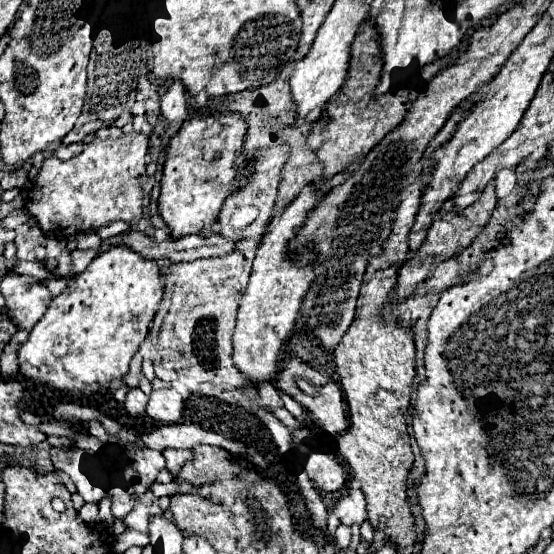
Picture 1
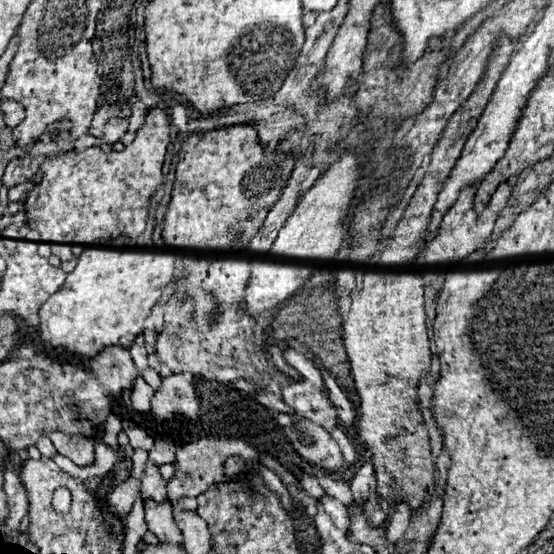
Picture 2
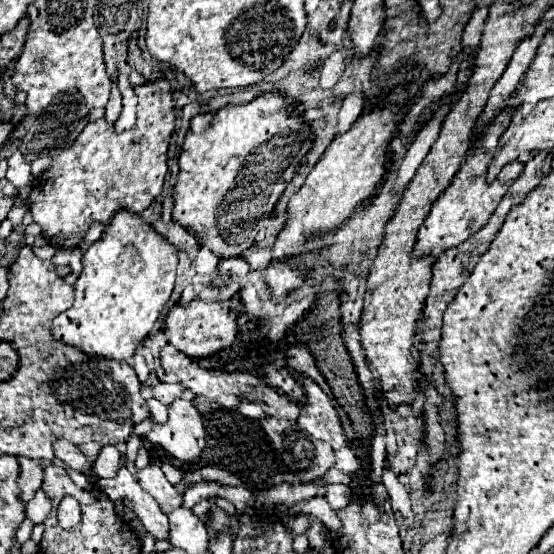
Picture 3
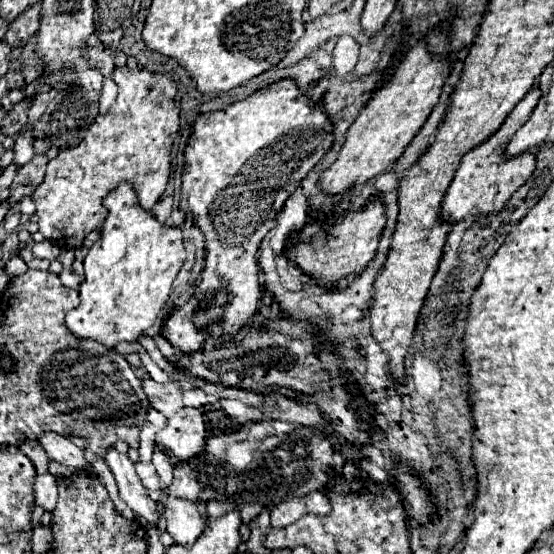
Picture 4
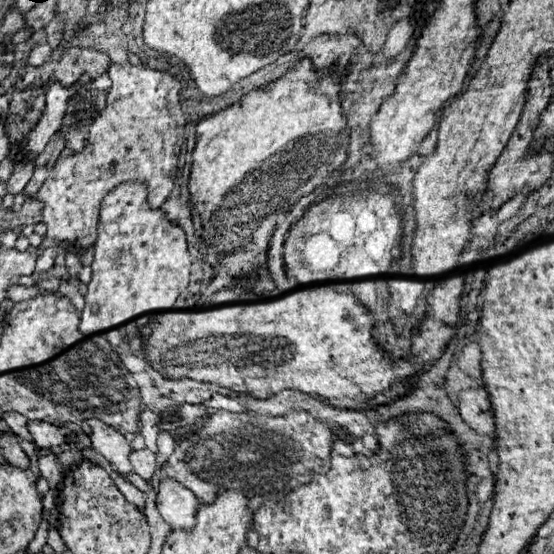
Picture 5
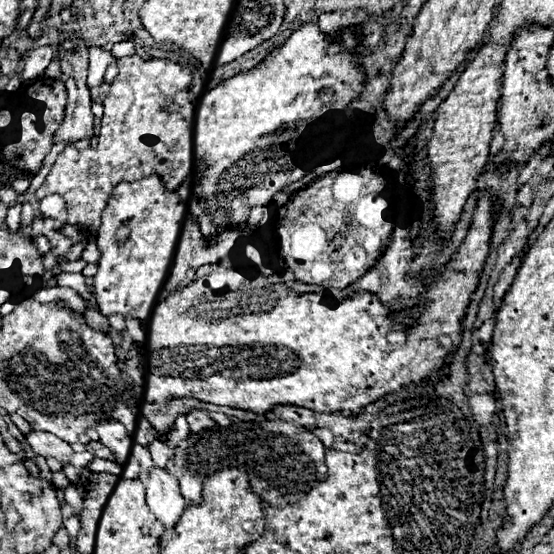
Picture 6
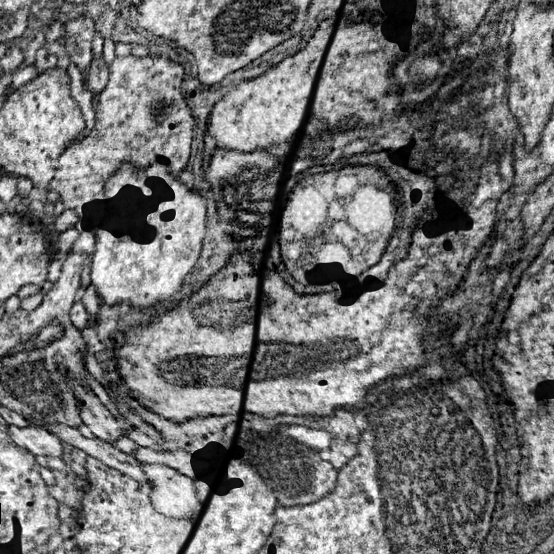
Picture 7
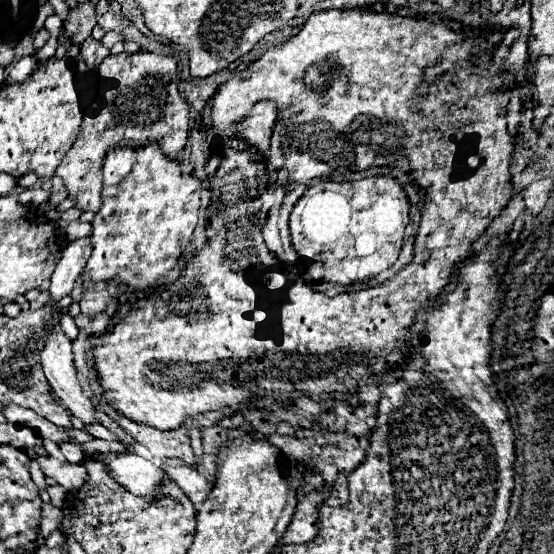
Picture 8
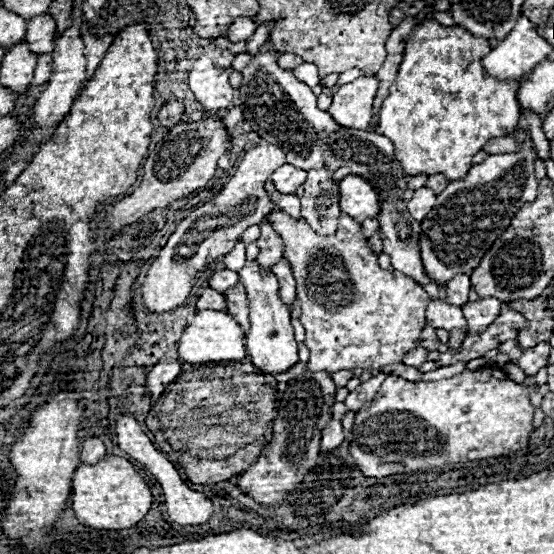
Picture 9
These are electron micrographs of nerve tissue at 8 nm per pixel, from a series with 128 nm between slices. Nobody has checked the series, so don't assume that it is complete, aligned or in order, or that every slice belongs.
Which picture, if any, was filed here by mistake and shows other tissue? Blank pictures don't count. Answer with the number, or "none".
9

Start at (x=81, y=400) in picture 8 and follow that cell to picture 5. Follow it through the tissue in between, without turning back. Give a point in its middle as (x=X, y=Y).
(x=104, y=438)

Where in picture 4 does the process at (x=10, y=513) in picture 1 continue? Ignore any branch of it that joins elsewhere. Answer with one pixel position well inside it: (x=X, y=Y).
(x=87, y=531)

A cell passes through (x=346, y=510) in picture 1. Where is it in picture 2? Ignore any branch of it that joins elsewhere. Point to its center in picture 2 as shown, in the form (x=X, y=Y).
(x=360, y=486)

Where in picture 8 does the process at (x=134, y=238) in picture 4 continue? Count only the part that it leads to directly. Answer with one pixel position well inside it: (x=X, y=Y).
(x=149, y=213)

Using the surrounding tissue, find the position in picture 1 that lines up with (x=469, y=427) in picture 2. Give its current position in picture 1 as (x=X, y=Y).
(x=469, y=442)

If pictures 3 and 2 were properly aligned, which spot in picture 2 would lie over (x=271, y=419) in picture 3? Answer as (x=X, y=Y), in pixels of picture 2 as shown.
(x=271, y=403)

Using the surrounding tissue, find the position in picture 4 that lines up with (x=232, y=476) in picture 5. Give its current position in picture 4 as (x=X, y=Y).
(x=235, y=485)

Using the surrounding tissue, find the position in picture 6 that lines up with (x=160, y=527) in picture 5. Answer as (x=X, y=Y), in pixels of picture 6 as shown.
(x=153, y=533)

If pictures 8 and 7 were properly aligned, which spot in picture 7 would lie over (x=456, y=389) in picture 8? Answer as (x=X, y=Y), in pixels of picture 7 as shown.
(x=446, y=386)

